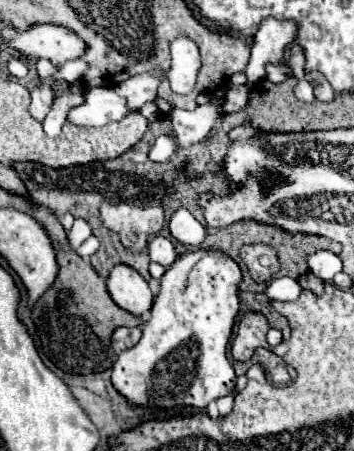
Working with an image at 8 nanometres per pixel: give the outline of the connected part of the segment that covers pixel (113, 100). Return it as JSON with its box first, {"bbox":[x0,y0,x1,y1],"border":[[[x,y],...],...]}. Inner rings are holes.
{"bbox":[68,87,136,127],"border":[[[92,87],[84,93],[86,103],[68,113],[68,121],[84,127],[102,127],[112,121],[122,121],[128,113],[136,111],[126,105],[126,99],[116,95],[112,87]]]}

